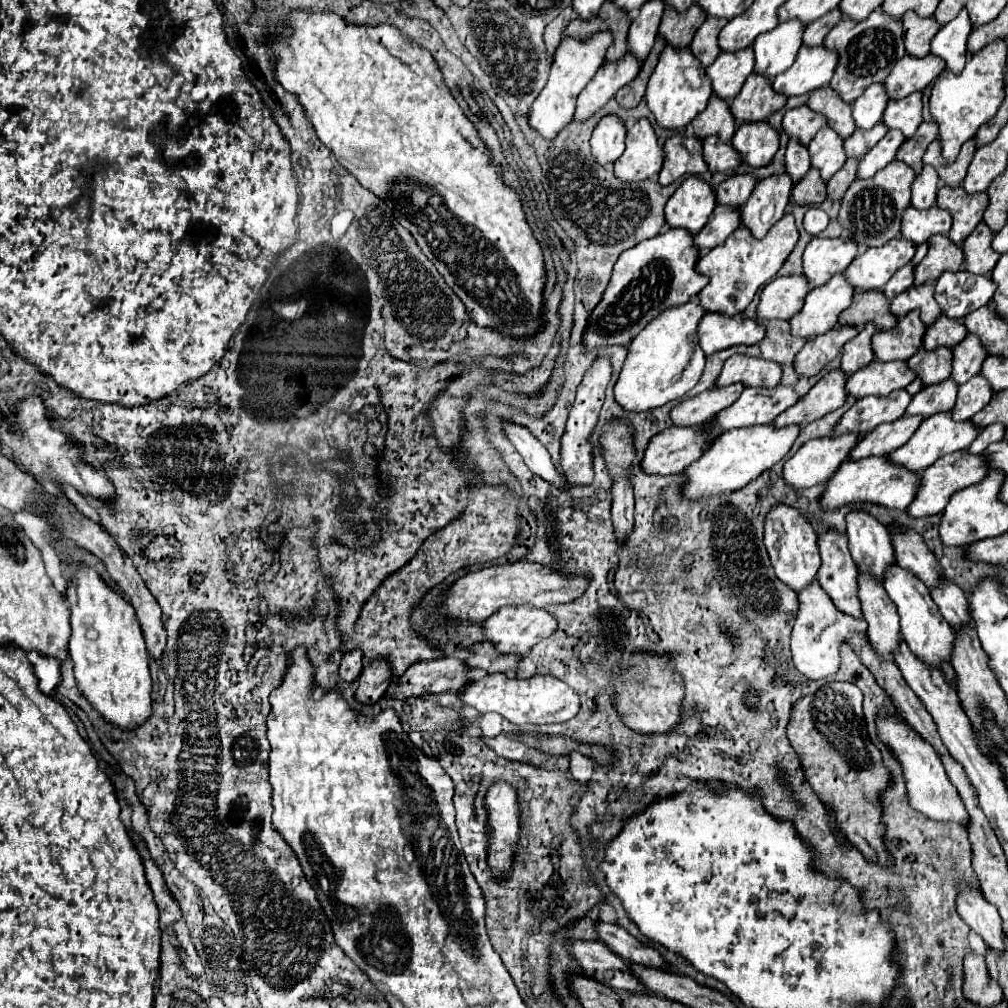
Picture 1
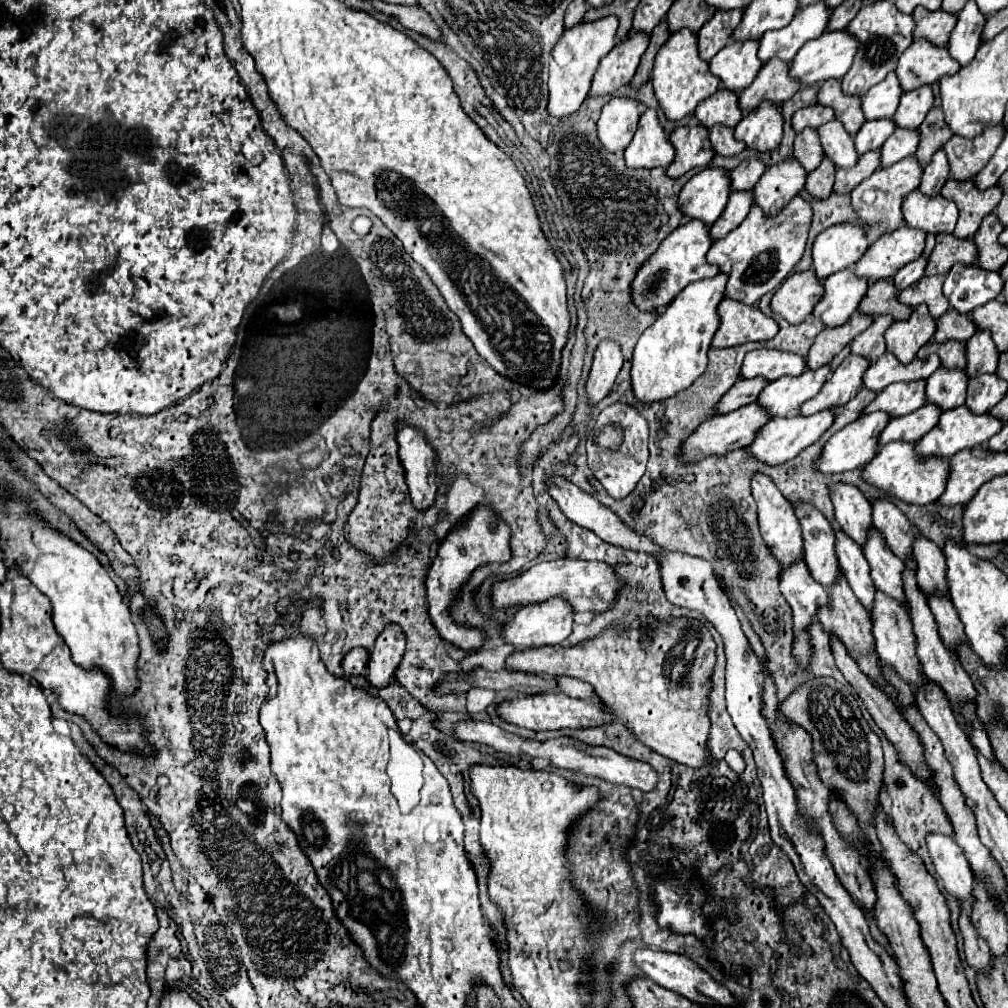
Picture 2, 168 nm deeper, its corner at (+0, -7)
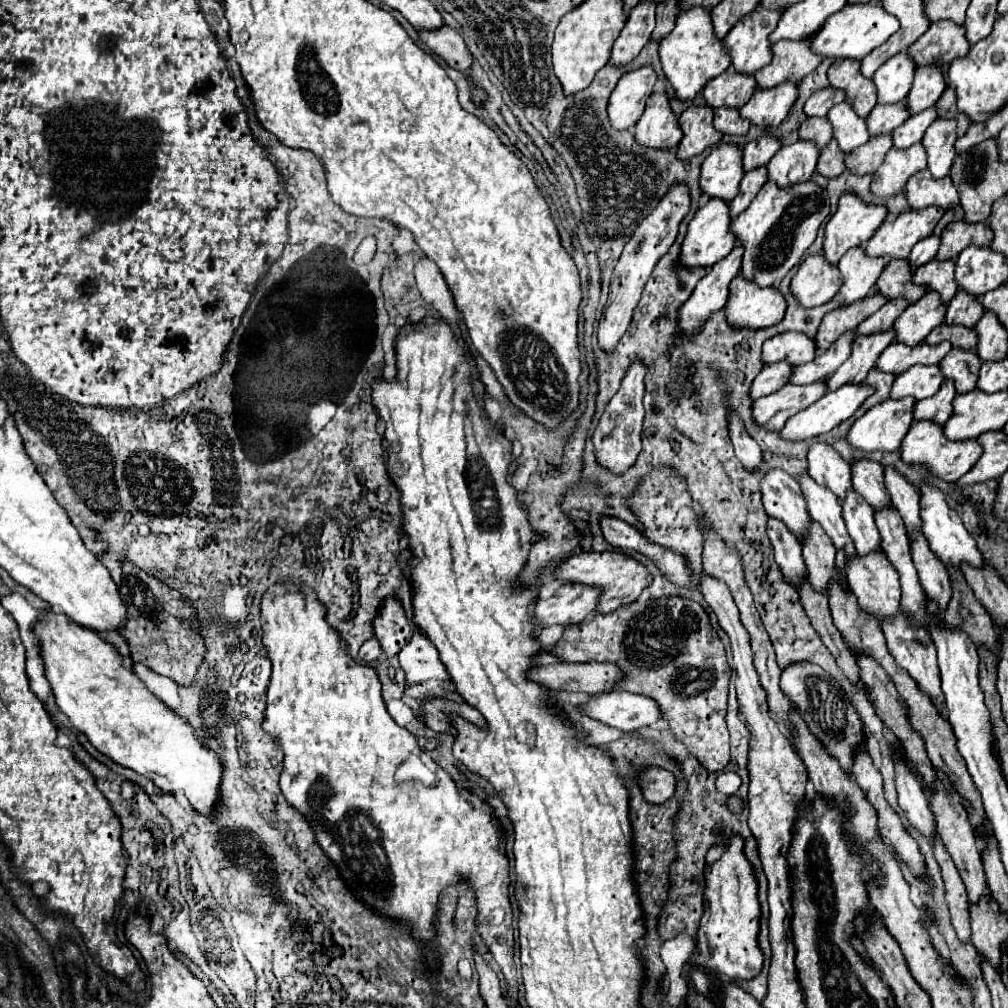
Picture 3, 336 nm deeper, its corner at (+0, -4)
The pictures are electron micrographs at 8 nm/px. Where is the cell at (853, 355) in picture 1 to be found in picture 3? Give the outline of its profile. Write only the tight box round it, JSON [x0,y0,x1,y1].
[858,299,908,335]

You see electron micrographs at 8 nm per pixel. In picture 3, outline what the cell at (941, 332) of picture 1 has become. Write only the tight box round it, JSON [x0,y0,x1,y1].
[946,289,984,327]

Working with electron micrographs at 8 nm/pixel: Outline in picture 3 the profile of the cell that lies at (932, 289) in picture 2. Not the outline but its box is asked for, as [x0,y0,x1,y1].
[914,259,958,303]

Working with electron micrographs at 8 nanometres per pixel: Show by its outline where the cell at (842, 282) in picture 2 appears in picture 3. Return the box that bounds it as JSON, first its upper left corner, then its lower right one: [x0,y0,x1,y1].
[838,247,884,305]

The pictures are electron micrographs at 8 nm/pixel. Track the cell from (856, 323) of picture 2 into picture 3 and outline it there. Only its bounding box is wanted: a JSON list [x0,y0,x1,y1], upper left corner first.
[816,295,888,351]

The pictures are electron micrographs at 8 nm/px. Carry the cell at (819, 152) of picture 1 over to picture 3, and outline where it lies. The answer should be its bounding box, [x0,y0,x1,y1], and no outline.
[828,101,870,153]

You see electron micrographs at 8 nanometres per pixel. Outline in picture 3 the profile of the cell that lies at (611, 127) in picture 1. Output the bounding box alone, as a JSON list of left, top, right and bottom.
[608,65,656,129]

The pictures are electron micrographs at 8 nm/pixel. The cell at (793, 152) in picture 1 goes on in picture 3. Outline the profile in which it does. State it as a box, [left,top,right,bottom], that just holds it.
[800,117,832,147]

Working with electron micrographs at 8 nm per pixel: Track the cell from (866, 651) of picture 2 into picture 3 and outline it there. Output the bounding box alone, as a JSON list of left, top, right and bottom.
[802,519,838,591]

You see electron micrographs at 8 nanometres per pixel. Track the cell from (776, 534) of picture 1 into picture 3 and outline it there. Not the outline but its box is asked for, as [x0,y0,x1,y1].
[728,407,762,471]

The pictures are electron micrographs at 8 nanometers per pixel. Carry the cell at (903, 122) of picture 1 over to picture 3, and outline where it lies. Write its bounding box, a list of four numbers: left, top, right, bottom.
[906,63,946,113]

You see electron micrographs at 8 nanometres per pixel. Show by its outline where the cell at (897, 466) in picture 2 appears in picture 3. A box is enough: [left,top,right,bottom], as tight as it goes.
[900,421,982,481]

